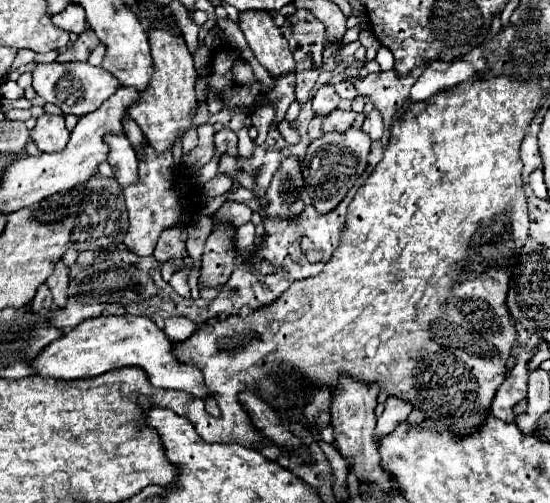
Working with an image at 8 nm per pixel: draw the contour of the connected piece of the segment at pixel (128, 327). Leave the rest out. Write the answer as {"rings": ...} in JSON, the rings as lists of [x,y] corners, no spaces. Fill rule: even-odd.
{"rings":[[[111,315],[111,317],[97,317],[83,321],[57,341],[53,341],[35,361],[33,367],[43,377],[55,379],[85,379],[93,375],[101,375],[105,371],[113,371],[119,367],[139,367],[147,373],[149,381],[161,389],[179,389],[191,393],[205,403],[205,409],[213,417],[221,417],[221,411],[213,397],[203,383],[203,373],[195,365],[183,365],[173,355],[173,341],[155,325],[155,321],[147,317],[135,315]]]}

